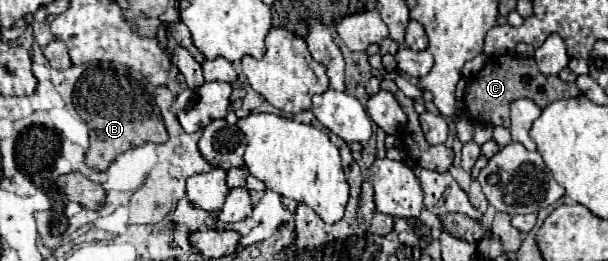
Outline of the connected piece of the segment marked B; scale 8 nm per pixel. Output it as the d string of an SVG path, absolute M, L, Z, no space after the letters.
M101 63L85 73L77 91L77 113L89 125L93 139L87 149L87 165L95 171L107 171L109 165L125 151L143 143L165 143L167 131L153 97L133 79L125 65Z

